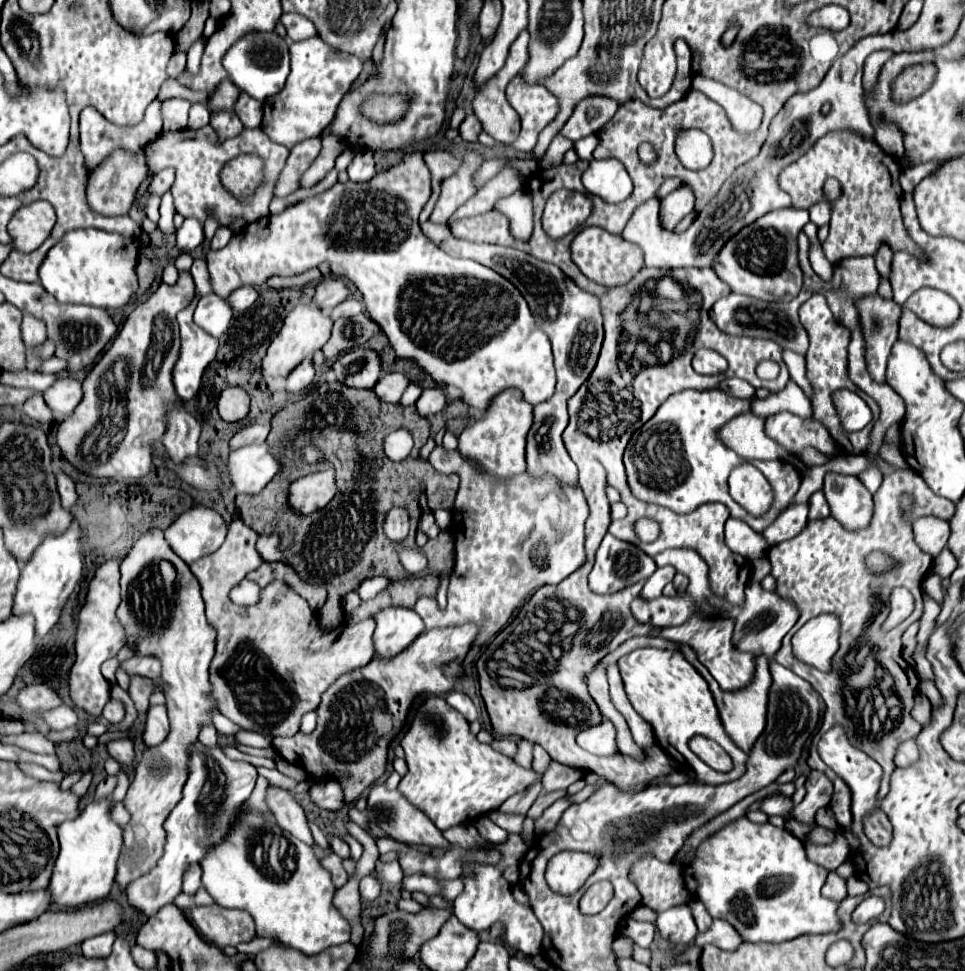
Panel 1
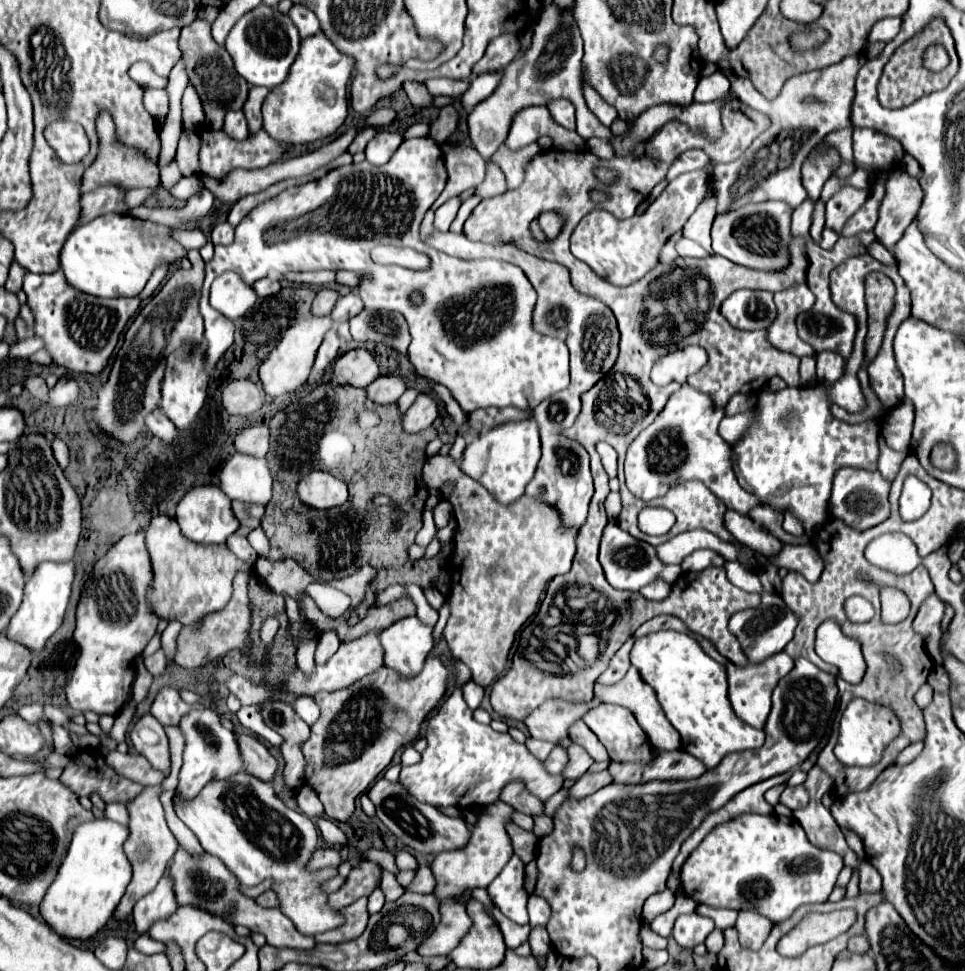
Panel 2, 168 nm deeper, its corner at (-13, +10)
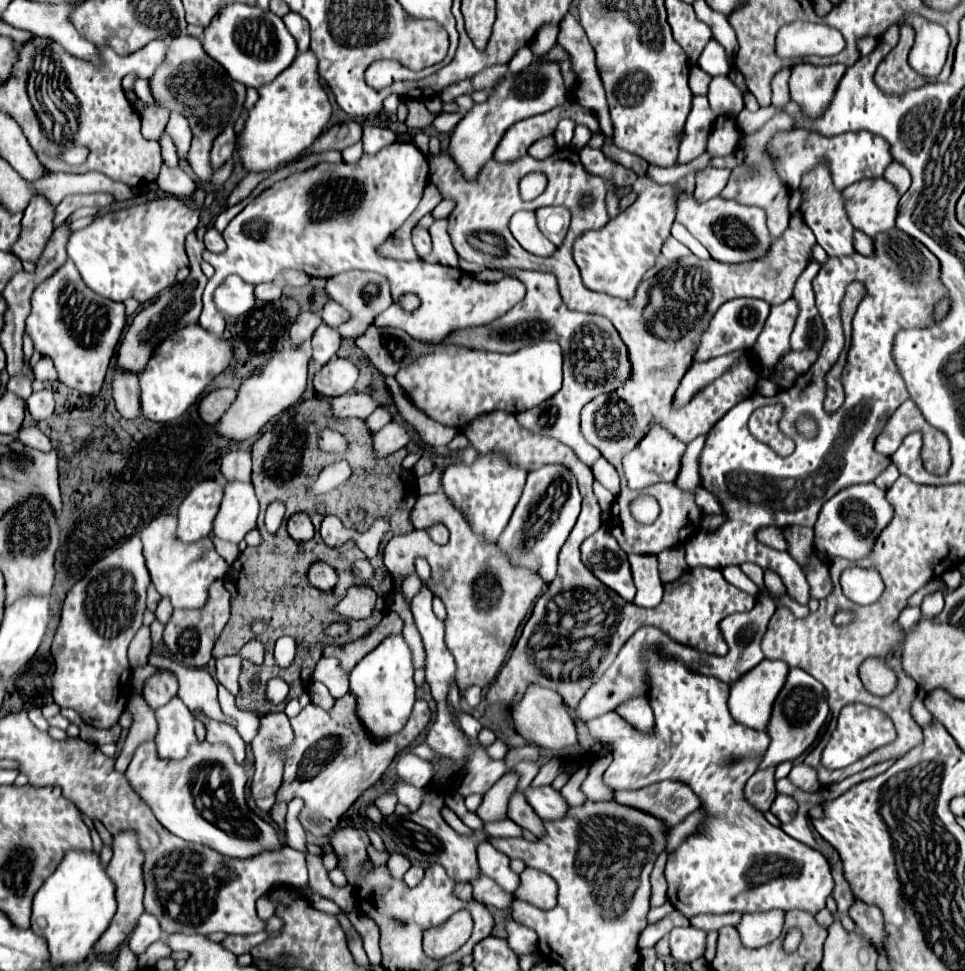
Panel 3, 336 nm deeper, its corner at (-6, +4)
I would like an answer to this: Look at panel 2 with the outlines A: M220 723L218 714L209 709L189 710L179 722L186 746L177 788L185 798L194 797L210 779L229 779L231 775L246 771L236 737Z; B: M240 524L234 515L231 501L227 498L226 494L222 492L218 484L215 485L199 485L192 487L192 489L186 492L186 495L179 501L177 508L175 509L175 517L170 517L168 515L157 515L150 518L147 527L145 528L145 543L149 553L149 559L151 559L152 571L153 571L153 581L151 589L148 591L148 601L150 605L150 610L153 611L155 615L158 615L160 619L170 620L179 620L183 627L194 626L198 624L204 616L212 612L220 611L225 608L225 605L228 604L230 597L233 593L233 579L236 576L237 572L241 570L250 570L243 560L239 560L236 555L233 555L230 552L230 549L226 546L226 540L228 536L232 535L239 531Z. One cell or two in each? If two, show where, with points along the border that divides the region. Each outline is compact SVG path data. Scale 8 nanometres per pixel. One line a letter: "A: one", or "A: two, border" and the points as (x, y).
A: one
B: two, border (175, 517), (174, 519), (185, 537), (204, 544), (224, 543)

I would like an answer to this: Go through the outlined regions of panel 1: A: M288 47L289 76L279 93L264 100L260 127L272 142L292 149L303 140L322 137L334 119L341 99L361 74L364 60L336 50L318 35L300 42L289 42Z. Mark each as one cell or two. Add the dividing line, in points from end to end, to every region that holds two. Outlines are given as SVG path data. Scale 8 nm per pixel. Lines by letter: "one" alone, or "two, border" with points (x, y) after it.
A: one

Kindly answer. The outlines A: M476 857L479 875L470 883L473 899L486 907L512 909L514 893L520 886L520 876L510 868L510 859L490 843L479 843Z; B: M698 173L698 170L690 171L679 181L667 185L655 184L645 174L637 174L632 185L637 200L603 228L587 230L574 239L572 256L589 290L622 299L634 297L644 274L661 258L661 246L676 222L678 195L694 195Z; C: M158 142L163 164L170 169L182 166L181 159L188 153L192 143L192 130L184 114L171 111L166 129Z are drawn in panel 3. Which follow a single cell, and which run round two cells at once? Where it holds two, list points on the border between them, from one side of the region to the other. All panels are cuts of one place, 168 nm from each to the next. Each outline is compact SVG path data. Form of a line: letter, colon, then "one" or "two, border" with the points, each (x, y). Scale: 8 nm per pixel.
A: two, border (479, 871), (488, 875), (503, 890), (513, 893)
B: one
C: two, border (165, 131), (172, 139), (177, 156), (180, 159)

